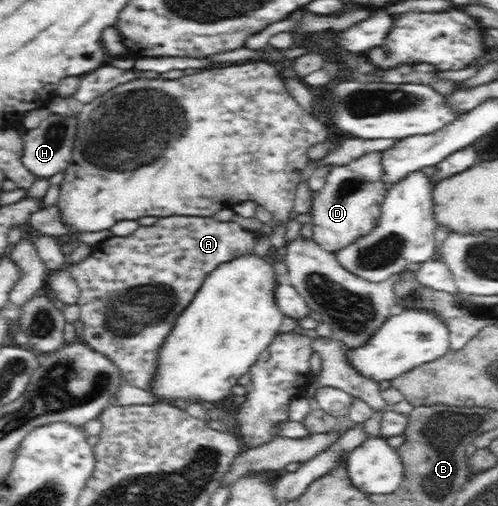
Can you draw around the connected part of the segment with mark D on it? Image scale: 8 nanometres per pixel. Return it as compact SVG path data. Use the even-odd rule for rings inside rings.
M373 152L345 166L334 166L326 185L316 193L311 203L311 230L314 242L323 250L336 255L354 245L361 237L372 233L382 215L381 207L388 197L384 182L386 171L382 167L382 153Z

